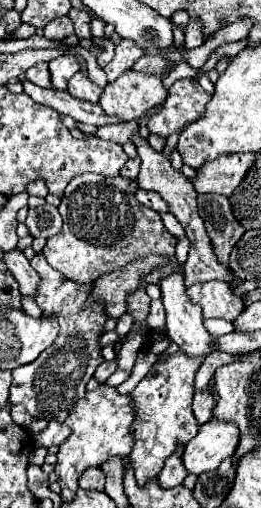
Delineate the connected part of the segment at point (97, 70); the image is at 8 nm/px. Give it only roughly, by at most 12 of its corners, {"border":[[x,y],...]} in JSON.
{"border":[[80,45],[71,47],[72,54],[86,60],[87,75],[96,85],[108,83],[96,58]]}

